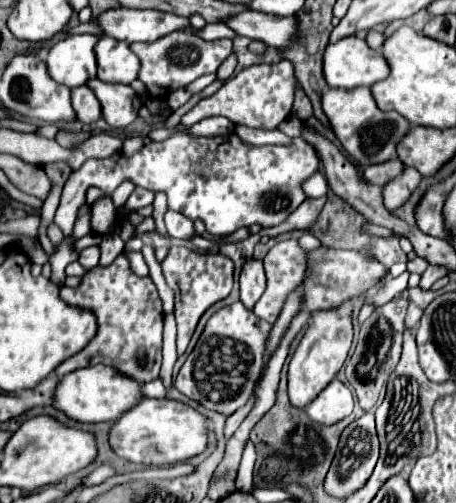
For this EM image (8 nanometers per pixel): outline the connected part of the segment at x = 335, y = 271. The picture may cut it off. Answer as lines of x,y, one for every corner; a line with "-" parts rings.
325,246
309,252
309,264
307,266
309,268
307,268
307,274
305,274
303,282
291,292
291,296
287,298
287,302
281,310
279,320
273,324
273,330
271,330
271,336
269,336
269,342
267,342
265,362
271,356
271,352
277,348
277,344
279,344
283,332
287,330
291,318
301,308
301,302
299,302
301,294
305,294
303,308
307,308
311,312
315,312
315,310
333,310
333,308
341,306
343,302
355,300
357,296
369,292
373,286
377,286
389,274
389,270
381,262
377,262
375,258
367,258
365,254
351,252
351,250
333,250
333,248
325,248

